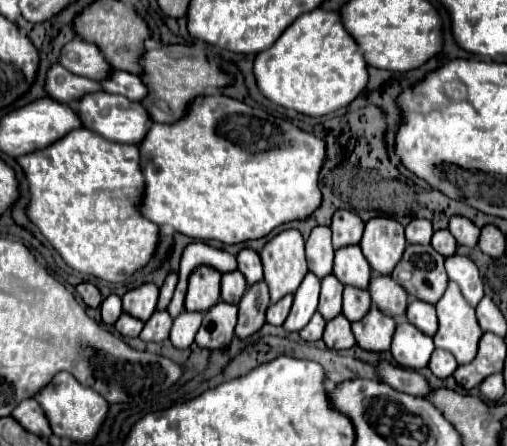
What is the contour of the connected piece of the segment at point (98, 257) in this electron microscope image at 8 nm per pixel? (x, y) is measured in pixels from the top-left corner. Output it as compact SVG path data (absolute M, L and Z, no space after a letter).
M83 127L71 131L47 149L23 155L17 161L23 167L31 189L29 219L41 229L69 267L109 283L119 283L151 261L159 245L159 225L145 219L139 211L145 195L145 177L137 145L115 143Z

